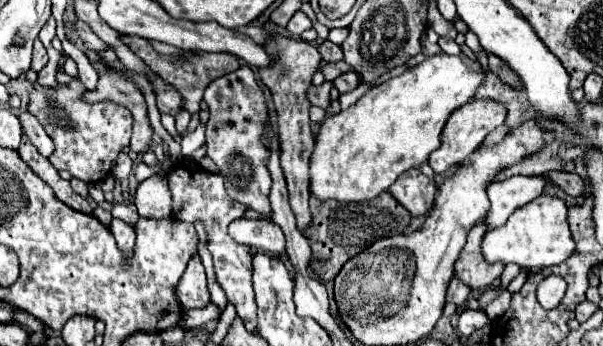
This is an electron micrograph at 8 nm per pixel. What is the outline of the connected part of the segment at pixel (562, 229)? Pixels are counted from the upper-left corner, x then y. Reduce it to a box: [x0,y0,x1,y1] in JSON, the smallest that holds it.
[482,196,574,268]

